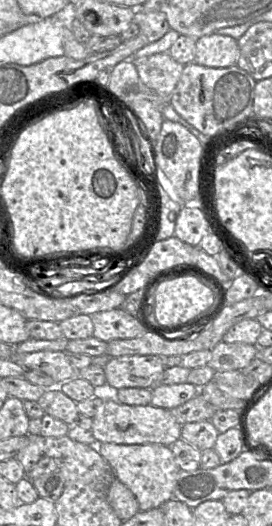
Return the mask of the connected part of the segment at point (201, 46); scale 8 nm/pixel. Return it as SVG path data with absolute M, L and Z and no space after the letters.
M212 33L196 40L195 60L210 68L227 68L236 65L239 56L237 40L228 35Z

